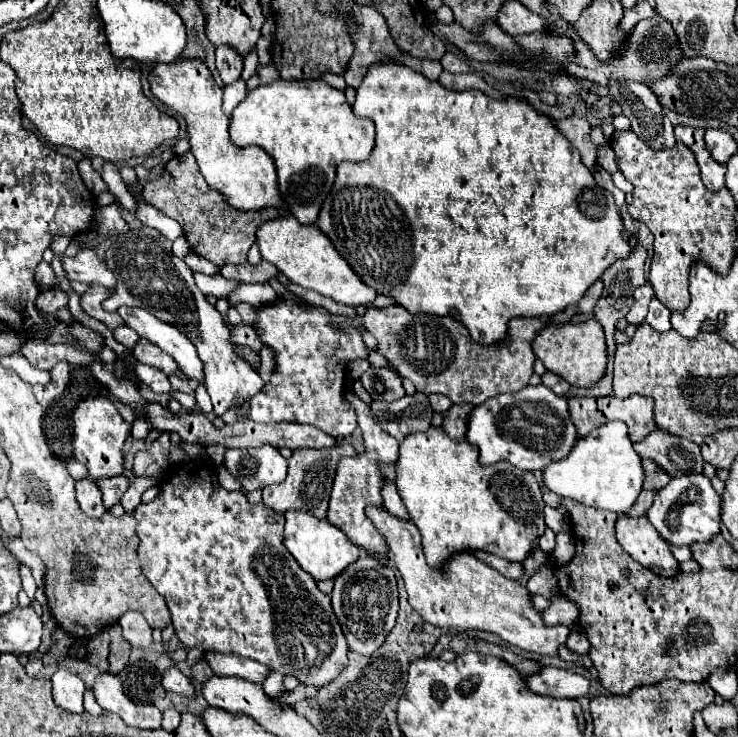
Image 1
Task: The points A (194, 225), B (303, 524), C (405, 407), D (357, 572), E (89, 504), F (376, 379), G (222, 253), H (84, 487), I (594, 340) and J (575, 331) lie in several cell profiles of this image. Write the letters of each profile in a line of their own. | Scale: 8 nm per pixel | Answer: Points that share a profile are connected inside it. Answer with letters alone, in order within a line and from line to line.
A G
B
C
D
E H
F
I J

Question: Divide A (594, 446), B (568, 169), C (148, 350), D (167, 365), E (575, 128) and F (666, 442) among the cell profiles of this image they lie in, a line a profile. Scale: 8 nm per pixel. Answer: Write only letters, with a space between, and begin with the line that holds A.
A
B
C D
E
F

